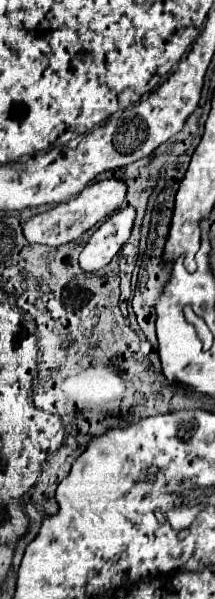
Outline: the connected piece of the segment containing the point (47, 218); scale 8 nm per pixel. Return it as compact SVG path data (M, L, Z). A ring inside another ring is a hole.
M110 178L110 180L102 180L102 182L96 182L96 184L90 184L76 198L72 198L70 202L58 204L56 208L48 210L48 212L32 216L24 224L22 232L24 232L24 236L26 236L26 240L30 244L46 244L46 246L68 244L68 242L80 238L86 230L90 230L96 222L104 220L116 208L120 208L120 204L124 202L124 196L126 196L126 184L120 182L120 180Z

